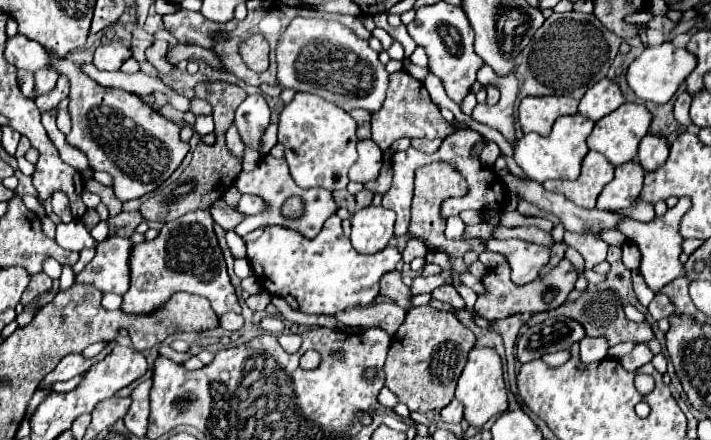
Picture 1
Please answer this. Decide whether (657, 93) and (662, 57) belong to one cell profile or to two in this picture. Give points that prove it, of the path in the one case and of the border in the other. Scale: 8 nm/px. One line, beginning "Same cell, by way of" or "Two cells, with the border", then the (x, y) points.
Same cell, by way of (659, 75)

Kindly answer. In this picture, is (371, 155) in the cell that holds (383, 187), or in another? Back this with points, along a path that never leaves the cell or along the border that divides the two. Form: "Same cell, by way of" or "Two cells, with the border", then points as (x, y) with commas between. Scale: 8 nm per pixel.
Two cells, with the border (365, 184), (373, 182), (375, 181), (375, 179), (377, 179), (377, 177), (379, 177), (382, 169), (382, 164)

